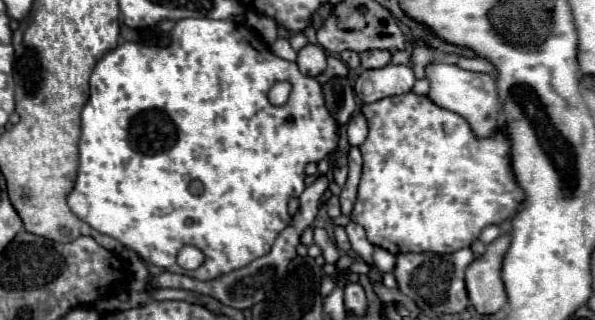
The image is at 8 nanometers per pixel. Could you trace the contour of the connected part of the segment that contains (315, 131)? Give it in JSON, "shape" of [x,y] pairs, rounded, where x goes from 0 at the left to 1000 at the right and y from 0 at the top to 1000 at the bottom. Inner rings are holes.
{"shape":[[[309,56],[292,75],[286,94],[286,138],[282,144],[245,144],[225,131],[202,131],[192,156],[178,163],[171,188],[161,200],[151,238],[151,306],[138,344],[138,425],[134,425],[134,519],[131,556],[124,575],[121,606],[114,613],[118,656],[151,700],[158,719],[182,731],[205,756],[212,775],[225,781],[242,819],[276,838],[282,850],[313,856],[329,875],[360,875],[363,863],[376,863],[410,825],[420,825],[427,806],[437,806],[454,788],[464,738],[487,700],[484,669],[484,625],[491,613],[504,613],[511,600],[511,525],[518,506],[538,506],[548,494],[561,456],[568,450],[565,425],[565,381],[551,363],[545,338],[545,300],[538,288],[538,263],[524,238],[511,238],[494,194],[474,188],[447,150],[450,138],[434,119],[437,106],[420,94],[410,75],[393,69],[390,56],[380,63],[353,63],[353,56]],[[484,250],[491,263],[484,319],[477,331],[457,331],[450,313],[450,281],[461,256]],[[323,763],[336,775],[346,800],[343,825],[329,844],[309,844],[296,825],[296,794],[306,769]]]}

